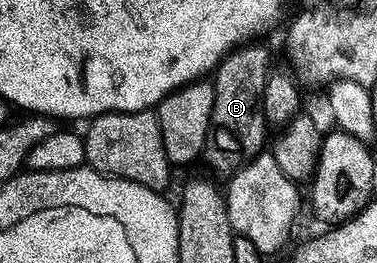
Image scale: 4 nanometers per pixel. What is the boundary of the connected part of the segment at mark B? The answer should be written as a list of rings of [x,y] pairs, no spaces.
[[[260,43],[237,46],[220,61],[212,77],[215,95],[202,157],[214,172],[225,177],[232,176],[265,148],[268,124],[264,117],[263,99],[265,79],[272,63],[269,51],[256,44]]]

